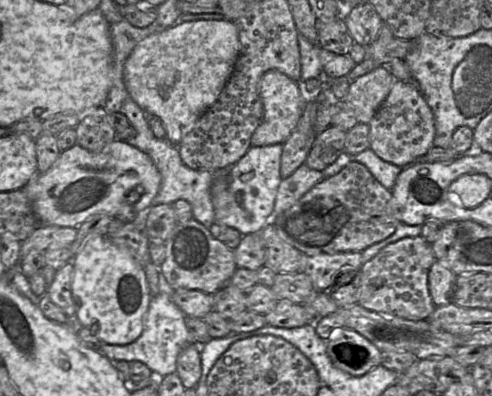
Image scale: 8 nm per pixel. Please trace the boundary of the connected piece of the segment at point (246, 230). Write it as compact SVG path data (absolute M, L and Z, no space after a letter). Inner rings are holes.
M283 144L268 146L251 146L246 154L230 167L231 184L229 203L222 209L222 220L215 222L238 230L243 236L260 233L271 221L275 200L278 193L281 177L281 156ZM237 192L244 194L242 204L237 202ZM245 212L251 213L251 218L245 217Z

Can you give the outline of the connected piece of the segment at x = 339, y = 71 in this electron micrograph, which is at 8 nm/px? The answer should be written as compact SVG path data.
M298 33L301 62L300 82L326 75L332 80L347 76L356 63L349 55L338 55L313 44Z

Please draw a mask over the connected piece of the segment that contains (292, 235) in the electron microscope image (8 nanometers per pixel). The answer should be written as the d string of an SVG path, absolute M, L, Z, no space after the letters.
M350 162L338 174L324 178L273 221L279 237L307 256L341 252L361 253L369 246L391 236L399 223L400 209L391 190L382 186L368 168L358 162Z

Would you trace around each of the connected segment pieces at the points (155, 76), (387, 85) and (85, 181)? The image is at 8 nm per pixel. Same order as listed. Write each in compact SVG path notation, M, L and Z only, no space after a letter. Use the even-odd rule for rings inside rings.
M185 21L149 35L135 46L124 64L124 84L131 98L145 113L161 119L166 139L177 146L192 130L199 117L217 101L233 73L239 53L238 29L233 21Z
M379 66L373 71L358 77L351 82L346 101L352 106L356 113L356 117L359 123L369 124L380 105L388 96L392 85L396 81L395 77L389 71L388 67Z
M115 140L101 152L90 152L78 144L61 151L56 162L46 172L36 173L22 189L25 190L31 201L33 210L42 226L77 228L95 214L108 214L126 221L132 220L138 214L145 214L153 205L161 183L161 174L149 155L125 141ZM131 190L140 194L139 199L133 204L126 200L126 195Z

